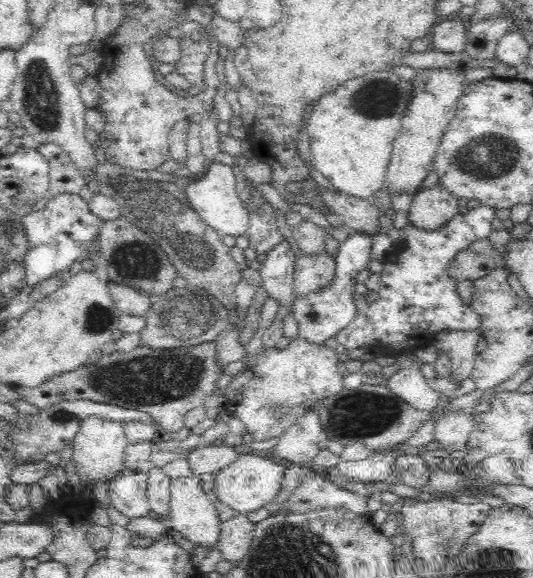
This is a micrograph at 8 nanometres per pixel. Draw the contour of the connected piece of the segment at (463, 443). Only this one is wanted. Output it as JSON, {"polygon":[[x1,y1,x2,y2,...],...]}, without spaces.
{"polygon":[[461,411,445,415,436,420,433,441,438,444,440,450,461,456,469,442,472,424,470,412]]}

